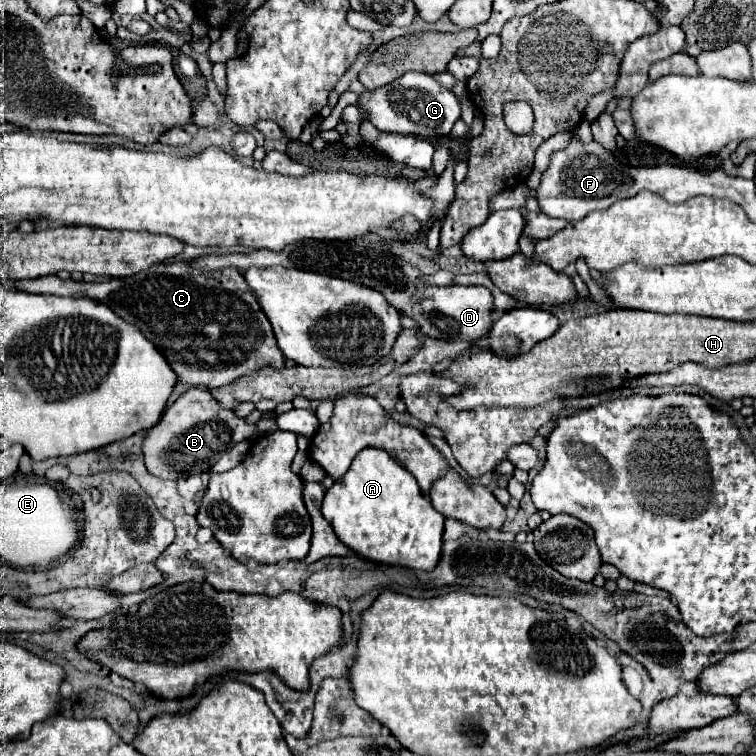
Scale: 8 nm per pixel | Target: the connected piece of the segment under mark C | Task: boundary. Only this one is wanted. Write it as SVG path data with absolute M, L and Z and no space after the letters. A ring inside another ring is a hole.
M161 262L135 276L113 278L99 284L83 280L75 282L71 278L61 280L51 274L19 280L13 286L35 294L87 296L109 304L115 314L135 324L159 348L177 372L179 382L191 386L217 388L263 366L285 368L285 358L277 346L271 322L237 268L207 272L189 262Z

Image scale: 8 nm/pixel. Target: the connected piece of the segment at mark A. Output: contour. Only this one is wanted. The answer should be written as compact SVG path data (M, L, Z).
M363 448L343 478L325 492L321 512L333 526L337 538L367 560L433 570L443 546L443 514L421 494L413 474L379 448Z

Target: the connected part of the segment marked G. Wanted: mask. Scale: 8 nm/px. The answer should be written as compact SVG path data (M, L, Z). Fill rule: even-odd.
M407 72L399 80L381 86L379 90L361 94L359 106L367 112L365 120L373 122L381 132L413 134L421 138L447 136L453 124L461 118L461 104L457 96L443 88L433 76L423 72Z

